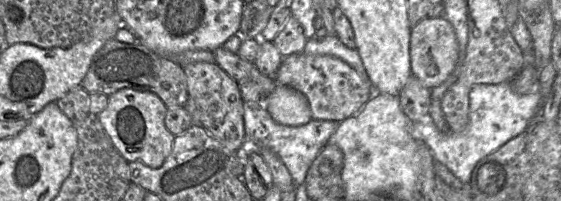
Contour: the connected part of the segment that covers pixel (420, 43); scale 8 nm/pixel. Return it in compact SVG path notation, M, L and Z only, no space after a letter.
M426 17L410 31L410 65L412 75L429 89L442 84L453 72L459 45L451 23L443 17Z

